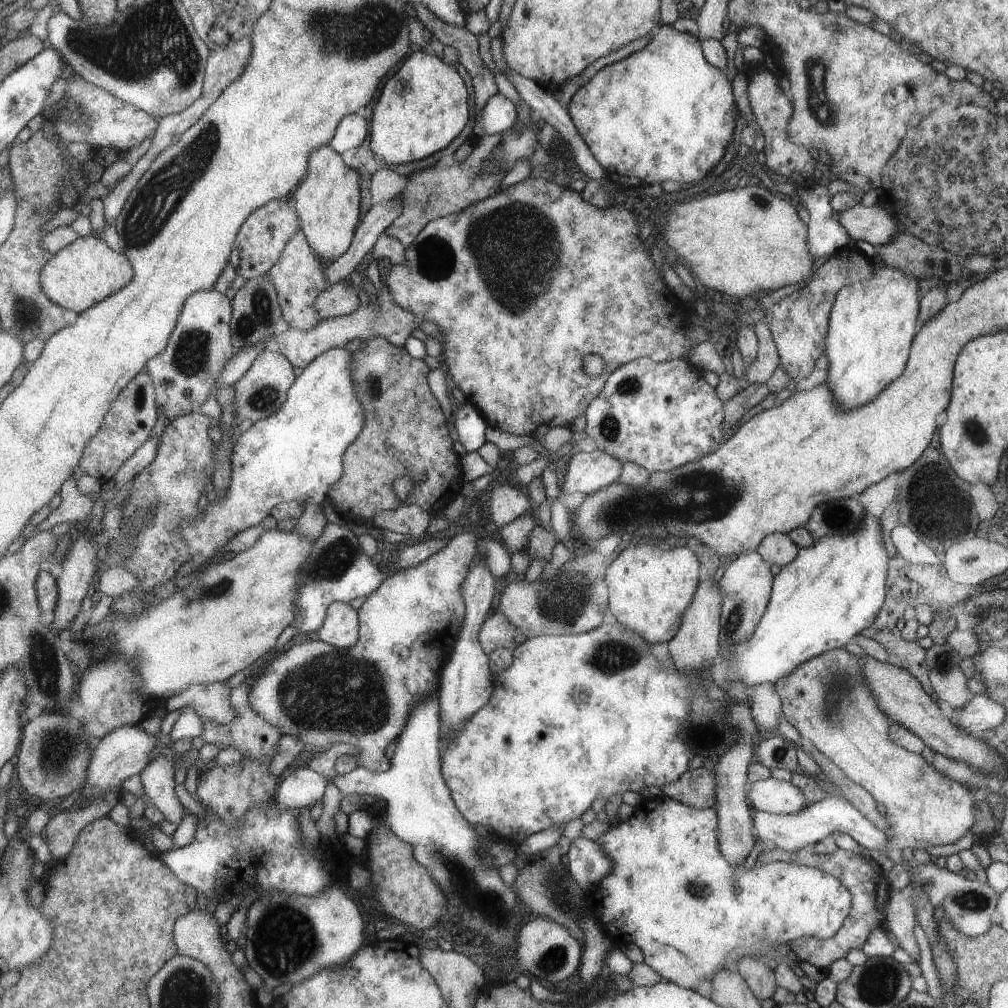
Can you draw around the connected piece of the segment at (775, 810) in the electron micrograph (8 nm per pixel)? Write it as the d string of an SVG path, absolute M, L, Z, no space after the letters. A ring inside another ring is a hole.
M771 775L764 780L750 782L747 796L754 809L773 814L795 813L809 804L789 781L780 781Z

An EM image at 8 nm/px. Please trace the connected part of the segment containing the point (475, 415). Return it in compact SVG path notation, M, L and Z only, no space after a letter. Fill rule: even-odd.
M465 402L455 412L454 418L459 446L467 453L476 451L485 441L483 437L483 430L487 427L485 417L473 405Z

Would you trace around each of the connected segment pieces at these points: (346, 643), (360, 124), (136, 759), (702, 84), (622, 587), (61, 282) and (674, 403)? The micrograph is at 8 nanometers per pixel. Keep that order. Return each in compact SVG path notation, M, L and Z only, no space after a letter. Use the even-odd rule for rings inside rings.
M333 601L328 604L328 613L318 626L313 637L336 649L352 647L359 638L359 614L349 603Z
M356 112L349 113L341 118L333 133L332 140L328 143L334 151L341 154L344 150L358 147L365 140L365 134L367 134L365 118Z
M125 725L112 730L96 744L84 788L91 787L93 791L105 790L107 792L119 787L121 782L135 776L150 761L149 754L155 744L156 736L139 729L138 725Z
M661 25L658 30L648 40L646 46L638 52L633 52L627 58L623 58L615 63L609 64L601 68L587 83L583 84L571 97L567 112L571 117L572 123L583 139L583 142L590 148L593 158L601 165L605 171L605 176L617 188L623 190L633 190L645 185L653 184L653 182L665 182L665 180L673 180L673 182L695 182L701 180L723 156L725 146L731 140L731 132L735 128L735 120L733 120L733 96L731 96L731 86L725 78L725 74L721 72L719 67L715 68L704 57L703 46L698 38L691 34L679 32L673 29L672 25Z
M641 544L619 548L617 556L604 572L604 580L608 590L609 610L617 623L641 635L648 643L667 642L676 636L684 610L691 604L697 588L697 557L689 547L677 547L661 550L657 546Z
M81 237L63 247L45 266L42 285L49 298L77 315L103 302L127 286L134 277L134 266L124 252L115 252L99 237Z
M637 358L637 360L633 360L633 362L627 362L625 366L619 366L617 370L613 370L613 378L609 378L609 386L605 386L605 390L601 390L601 392L589 402L588 408L585 409L584 412L585 427L583 432L585 436L589 436L589 438L595 442L597 449L608 452L615 458L620 459L622 463L631 461L644 466L649 472L665 472L675 469L679 464L690 463L691 460L697 460L697 458L701 458L701 456L708 455L709 452L713 450L713 446L719 446L719 444L723 443L723 433L725 432L723 428L724 402L717 398L715 389L707 384L703 378L703 372L690 364L685 358L663 362L663 364L655 364L655 362L651 362L649 358Z

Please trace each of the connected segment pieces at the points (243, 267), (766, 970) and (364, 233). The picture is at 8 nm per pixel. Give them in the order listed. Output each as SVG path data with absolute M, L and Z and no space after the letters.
M279 199L266 202L259 209L255 209L244 220L236 234L228 263L232 265L237 276L248 281L266 272L277 262L285 243L298 232L298 218L292 204Z
M741 958L734 967L759 1002L771 998L776 988L773 969L758 960L748 958Z
M395 195L369 207L362 215L356 233L352 234L348 249L323 269L327 284L332 285L347 278L353 268L363 260L363 256L370 252L384 230L401 214L401 206L402 200Z

